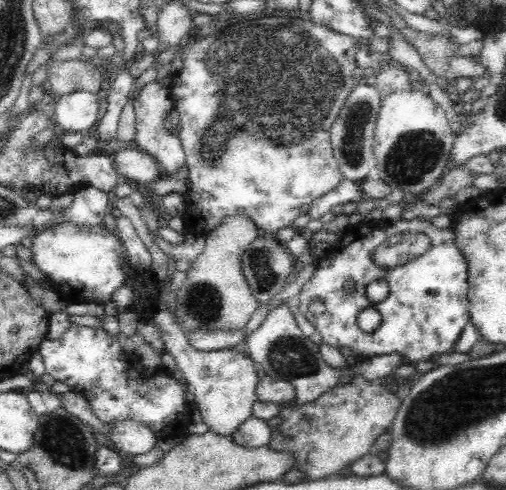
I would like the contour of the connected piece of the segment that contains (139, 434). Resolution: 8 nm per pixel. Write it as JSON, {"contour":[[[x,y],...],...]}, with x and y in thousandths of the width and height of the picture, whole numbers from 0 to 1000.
{"contour":[[[247,857],[219,871],[221,910],[255,931],[285,929],[296,922],[312,904],[314,892],[283,865],[263,857]]]}

